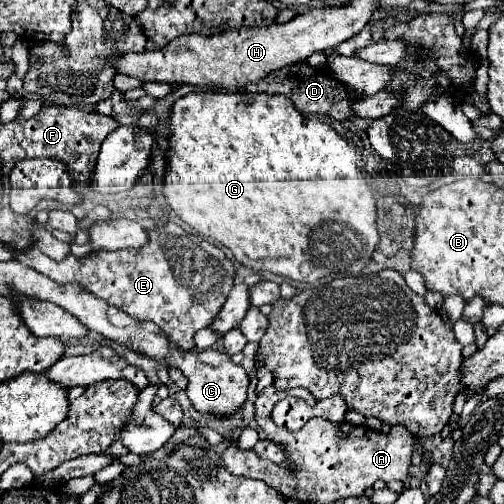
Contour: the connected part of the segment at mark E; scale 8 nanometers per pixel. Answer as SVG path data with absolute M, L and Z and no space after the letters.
M162 222L148 230L148 246L138 250L96 251L101 250L93 248L93 252L82 258L68 254L68 258L56 262L38 248L28 248L18 252L16 258L56 284L78 284L82 290L90 290L96 298L124 310L136 320L152 320L168 336L172 346L180 350L196 348L194 334L214 322L236 278L232 260L216 244L186 232L174 222Z

